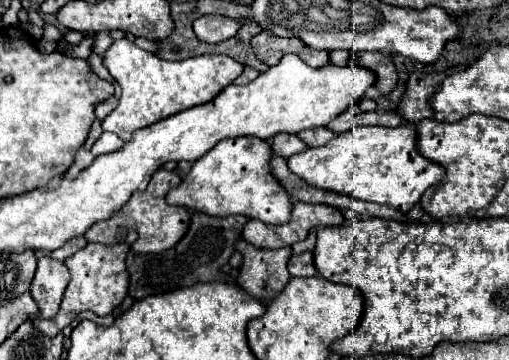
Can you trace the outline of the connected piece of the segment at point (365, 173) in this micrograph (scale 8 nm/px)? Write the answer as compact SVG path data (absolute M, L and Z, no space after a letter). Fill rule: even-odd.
M358 126L350 132L338 134L324 146L306 148L300 154L288 158L288 168L304 178L308 184L344 192L360 200L386 204L406 214L424 194L426 188L438 184L444 176L444 168L424 158L416 148L416 130L412 126Z

